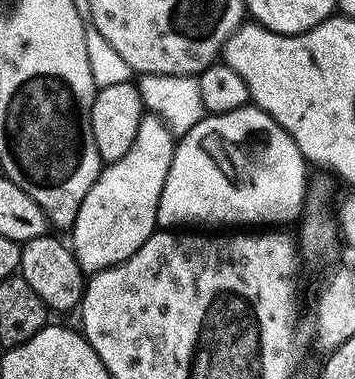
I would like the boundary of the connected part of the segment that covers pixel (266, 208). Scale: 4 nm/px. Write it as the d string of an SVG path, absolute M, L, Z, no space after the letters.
M247 105L234 111L207 114L177 142L166 187L158 203L156 223L160 227L276 227L279 221L295 222L303 214L308 162L289 133L260 108Z

